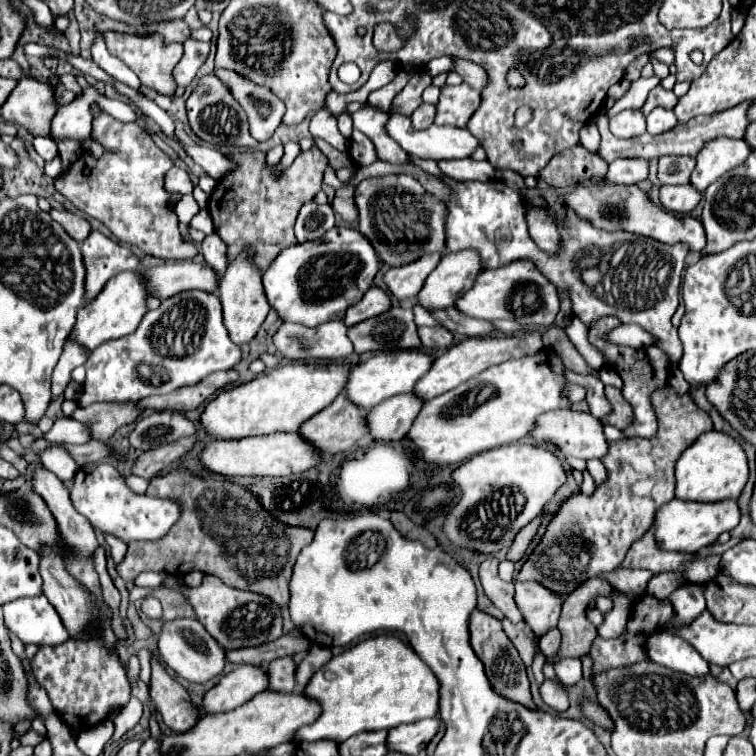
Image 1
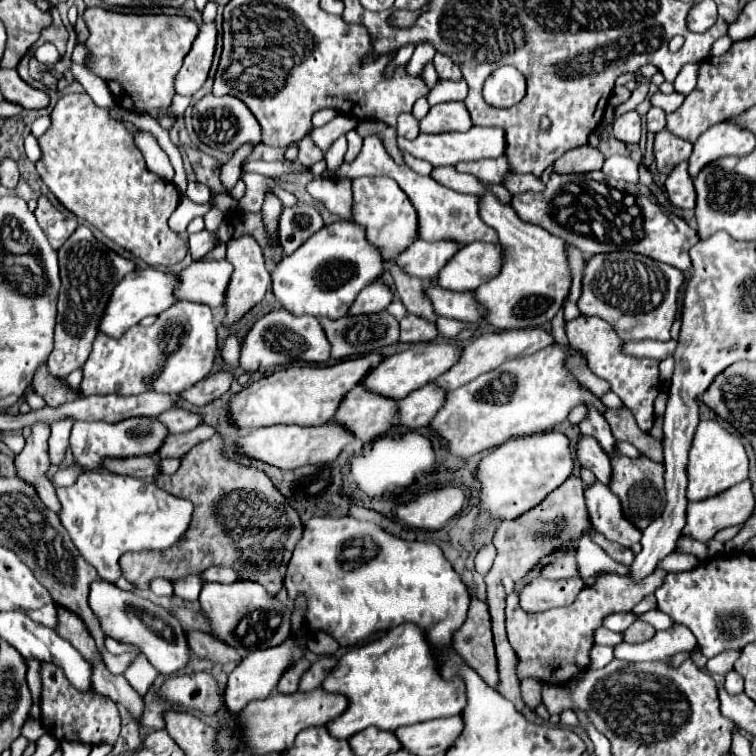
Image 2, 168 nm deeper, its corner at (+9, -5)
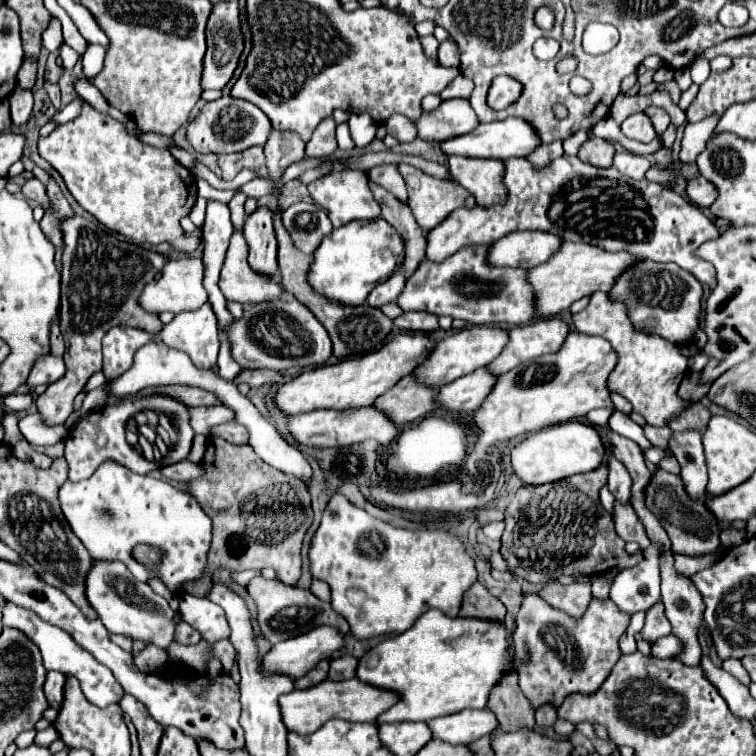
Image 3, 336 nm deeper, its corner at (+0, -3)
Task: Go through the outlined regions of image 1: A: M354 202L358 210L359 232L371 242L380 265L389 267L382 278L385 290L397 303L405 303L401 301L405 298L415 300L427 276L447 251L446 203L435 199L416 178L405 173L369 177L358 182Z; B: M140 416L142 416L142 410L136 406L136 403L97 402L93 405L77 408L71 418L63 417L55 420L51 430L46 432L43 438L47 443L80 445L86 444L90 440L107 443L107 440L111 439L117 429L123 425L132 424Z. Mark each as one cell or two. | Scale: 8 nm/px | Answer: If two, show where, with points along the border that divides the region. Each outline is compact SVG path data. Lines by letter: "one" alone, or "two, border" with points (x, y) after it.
A: two, border (442, 254), (440, 252), (427, 253), (405, 265), (389, 267)
B: two, border (72, 416), (86, 427), (89, 431), (90, 439)

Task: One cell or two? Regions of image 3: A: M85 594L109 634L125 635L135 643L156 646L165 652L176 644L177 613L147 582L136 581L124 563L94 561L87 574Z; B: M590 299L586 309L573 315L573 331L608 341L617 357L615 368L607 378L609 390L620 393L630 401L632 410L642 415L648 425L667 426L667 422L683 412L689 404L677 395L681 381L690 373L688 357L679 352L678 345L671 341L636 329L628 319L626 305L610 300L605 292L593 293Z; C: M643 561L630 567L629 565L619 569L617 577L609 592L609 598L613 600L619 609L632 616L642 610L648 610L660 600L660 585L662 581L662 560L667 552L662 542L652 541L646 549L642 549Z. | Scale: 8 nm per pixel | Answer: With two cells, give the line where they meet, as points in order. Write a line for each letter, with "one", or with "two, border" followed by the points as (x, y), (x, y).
A: one
B: one
C: one

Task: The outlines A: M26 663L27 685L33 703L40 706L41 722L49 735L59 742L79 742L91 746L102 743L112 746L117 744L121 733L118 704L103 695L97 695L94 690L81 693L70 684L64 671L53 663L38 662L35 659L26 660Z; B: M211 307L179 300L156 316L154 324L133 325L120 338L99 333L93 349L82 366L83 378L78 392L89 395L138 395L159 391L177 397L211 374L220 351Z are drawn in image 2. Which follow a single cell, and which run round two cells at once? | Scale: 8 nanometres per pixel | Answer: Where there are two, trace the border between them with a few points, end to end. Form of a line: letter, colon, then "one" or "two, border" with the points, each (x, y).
A: two, border (41, 662), (41, 683), (39, 703)
B: one

